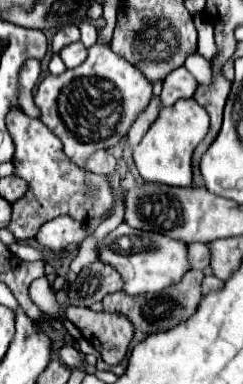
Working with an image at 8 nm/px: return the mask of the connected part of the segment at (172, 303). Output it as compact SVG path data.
M191 269L187 271L187 275L181 279L181 283L161 291L161 293L145 293L145 295L127 295L123 291L115 293L115 295L107 295L105 297L105 307L115 307L113 311L127 317L133 323L135 335L131 341L131 347L135 347L139 341L143 341L147 335L163 331L163 329L171 329L183 321L187 321L199 307L201 301L201 281L203 281L203 271Z

